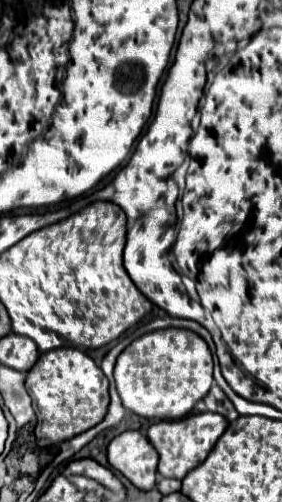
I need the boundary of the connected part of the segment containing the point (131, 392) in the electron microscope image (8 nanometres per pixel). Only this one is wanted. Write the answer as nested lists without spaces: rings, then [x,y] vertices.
[[[158,329],[132,341],[114,367],[122,405],[140,417],[182,419],[212,385],[212,353],[206,341],[188,329]]]

